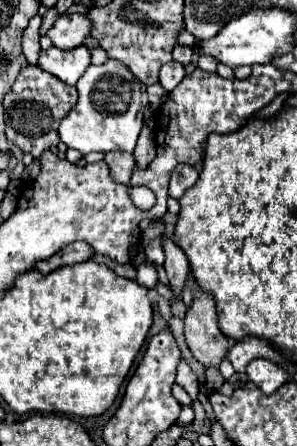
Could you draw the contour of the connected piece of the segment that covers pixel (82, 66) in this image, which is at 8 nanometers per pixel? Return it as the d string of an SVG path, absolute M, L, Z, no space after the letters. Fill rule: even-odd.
M52 46L48 50L40 50L38 58L38 68L54 74L56 78L60 78L70 86L78 82L78 78L86 72L88 66L90 66L90 50L86 46L68 52Z

